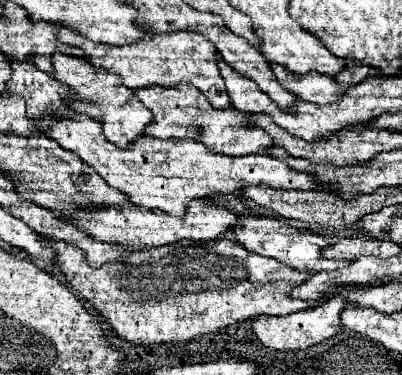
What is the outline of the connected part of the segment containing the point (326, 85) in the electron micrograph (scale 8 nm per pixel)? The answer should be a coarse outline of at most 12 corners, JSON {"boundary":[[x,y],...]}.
{"boundary":[[270,64],[276,80],[310,104],[332,104],[346,86],[318,72]]}

